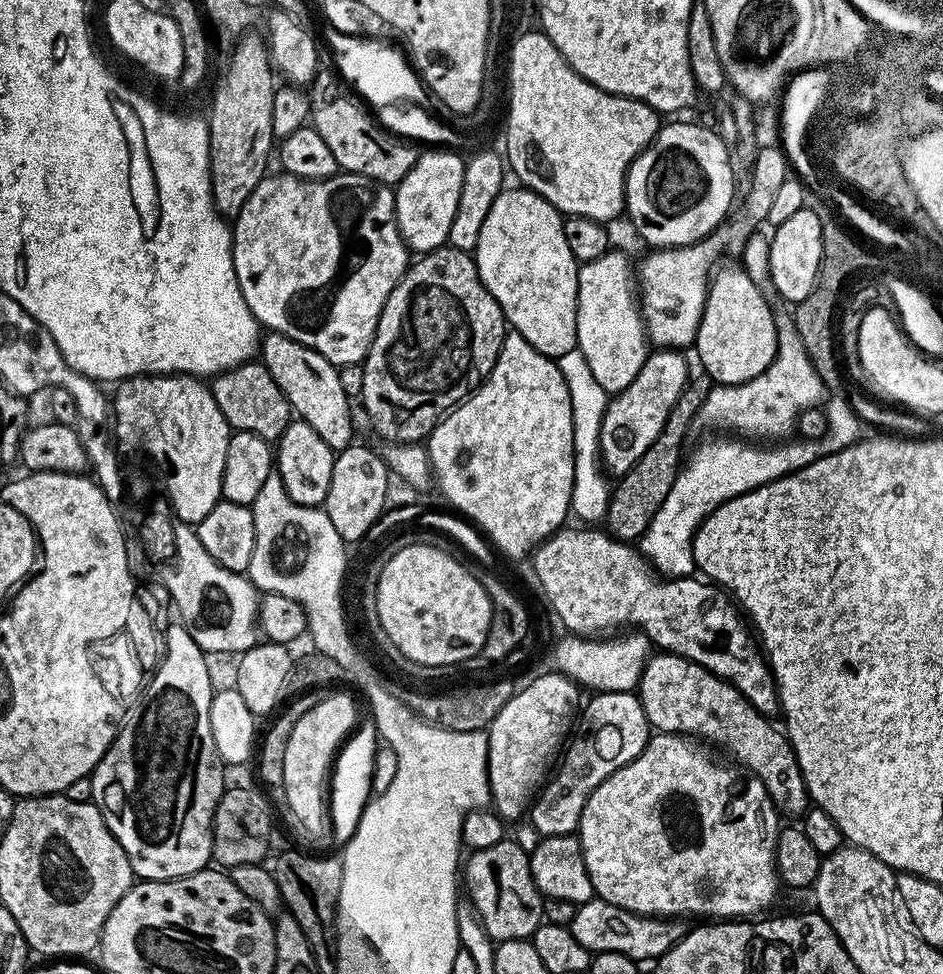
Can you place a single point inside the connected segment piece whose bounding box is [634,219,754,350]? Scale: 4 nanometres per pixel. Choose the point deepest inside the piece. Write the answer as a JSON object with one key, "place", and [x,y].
{"place":[672,283]}

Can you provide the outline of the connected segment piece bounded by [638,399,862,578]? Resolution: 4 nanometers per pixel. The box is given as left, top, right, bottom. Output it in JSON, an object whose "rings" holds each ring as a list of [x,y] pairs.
{"rings":[[[847,399],[831,400],[826,404],[828,429],[824,431],[824,437],[817,441],[792,438],[787,442],[772,442],[767,446],[760,446],[764,448],[755,448],[752,445],[755,443],[744,438],[700,440],[683,461],[679,474],[674,478],[674,486],[670,486],[670,494],[666,494],[666,502],[662,502],[658,514],[654,514],[650,526],[638,541],[638,547],[649,565],[668,578],[691,577],[697,571],[692,539],[700,529],[700,523],[715,508],[722,506],[730,498],[738,498],[771,480],[779,480],[789,472],[797,472],[819,456],[841,452],[861,439],[862,421],[855,408]]]}

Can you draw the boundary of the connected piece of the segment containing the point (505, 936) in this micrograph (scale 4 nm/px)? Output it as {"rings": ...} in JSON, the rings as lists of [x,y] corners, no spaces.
{"rings":[[[506,838],[498,842],[498,846],[486,846],[486,850],[475,850],[467,857],[462,868],[462,884],[468,887],[467,899],[472,901],[472,910],[480,918],[480,925],[494,942],[502,940],[526,940],[538,930],[538,926],[545,923],[544,901],[538,886],[534,882],[534,874],[530,870],[529,853],[522,850],[515,839]]]}

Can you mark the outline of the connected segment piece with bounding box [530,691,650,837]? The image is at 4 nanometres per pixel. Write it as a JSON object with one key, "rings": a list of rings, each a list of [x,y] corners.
{"rings":[[[635,691],[596,692],[593,697],[589,704],[587,701],[583,705],[582,719],[575,725],[574,735],[567,741],[566,751],[554,775],[540,789],[531,805],[530,823],[541,837],[573,835],[579,829],[582,810],[590,794],[594,794],[594,790],[598,790],[614,770],[638,758],[648,745],[650,725]]]}

